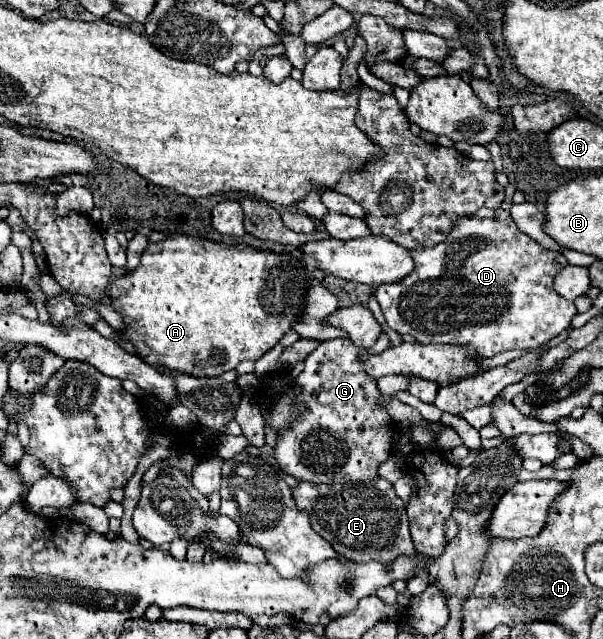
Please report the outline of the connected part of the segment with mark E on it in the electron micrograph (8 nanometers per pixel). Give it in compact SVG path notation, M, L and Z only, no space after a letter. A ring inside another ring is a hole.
M338 481L338 483L296 483L292 497L298 509L306 511L312 527L334 547L336 553L354 561L378 561L390 569L390 561L400 555L416 553L408 531L404 501L394 493L390 481Z

